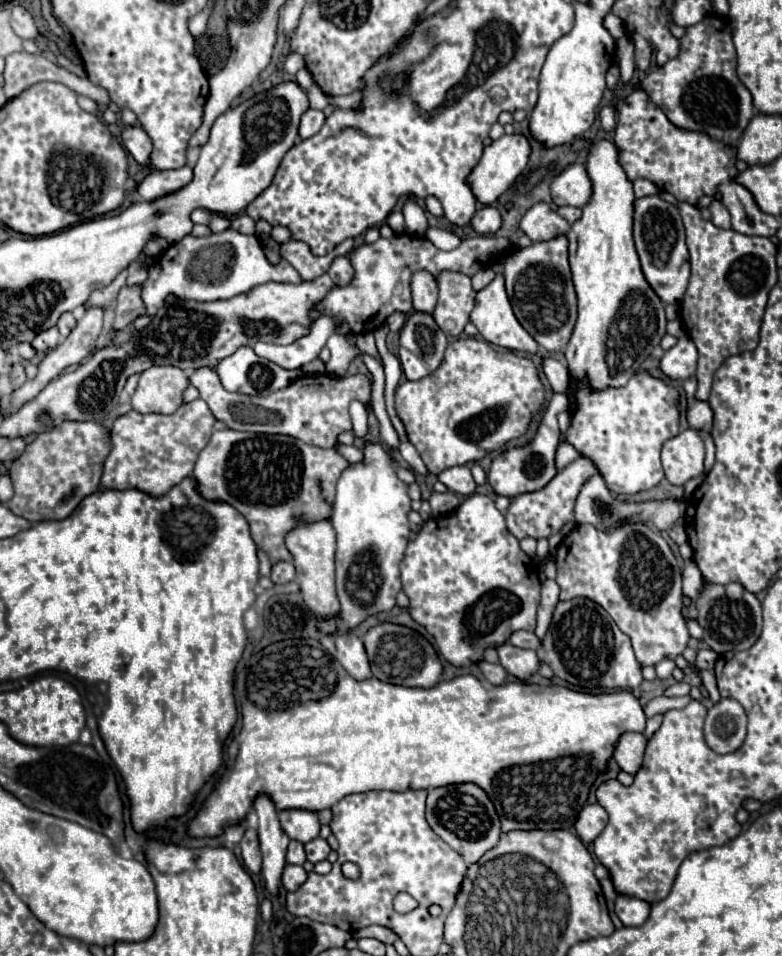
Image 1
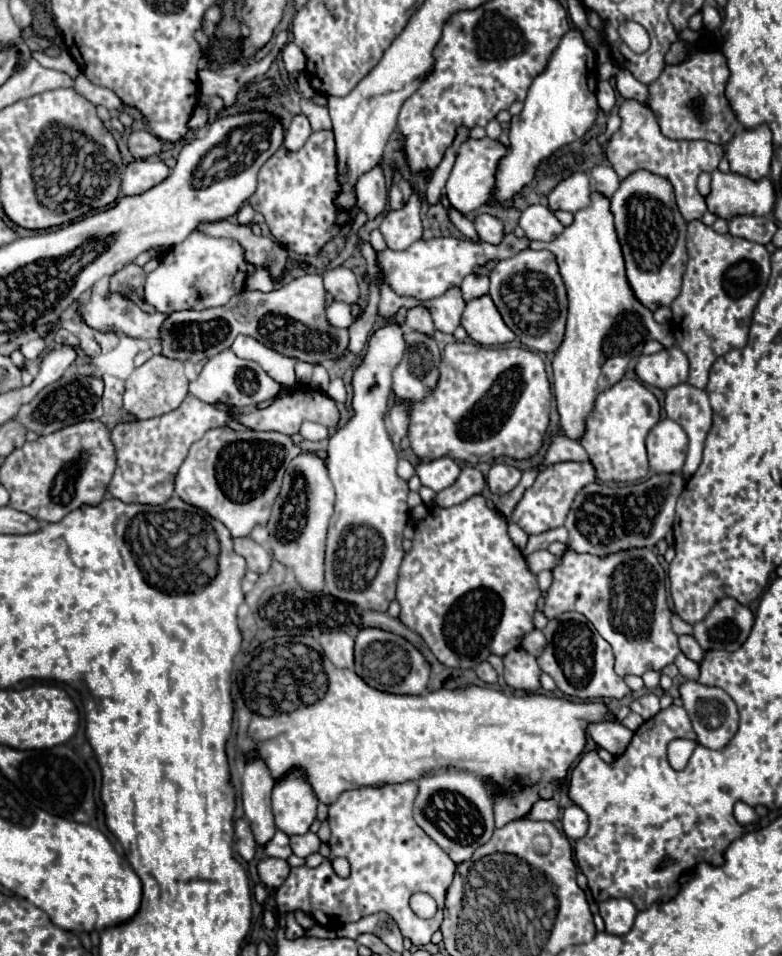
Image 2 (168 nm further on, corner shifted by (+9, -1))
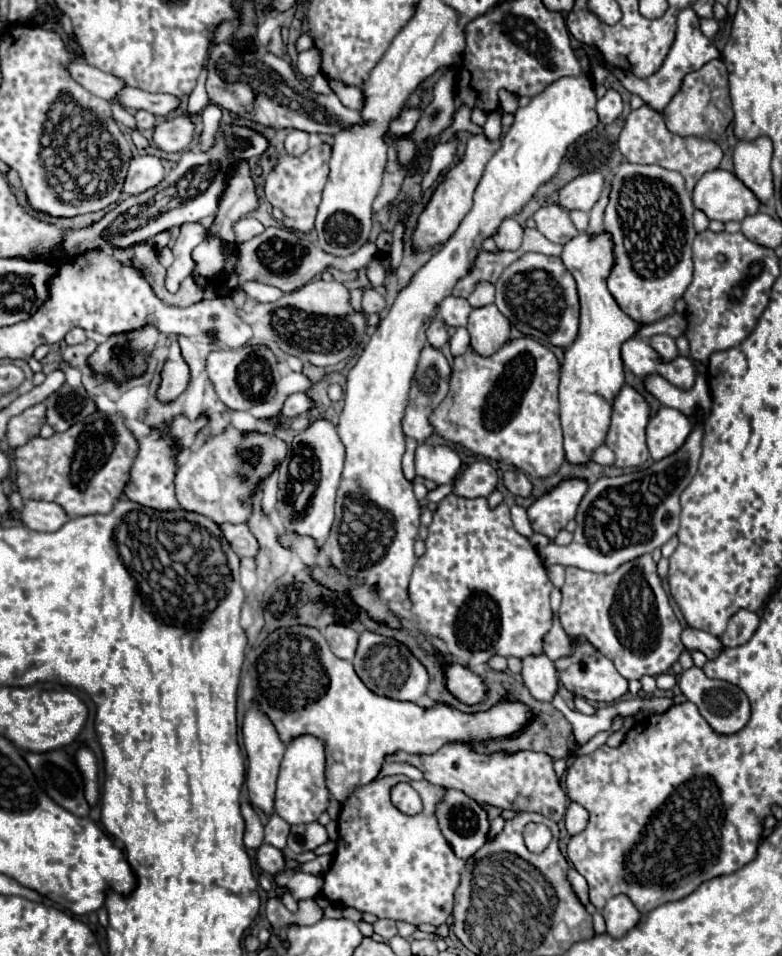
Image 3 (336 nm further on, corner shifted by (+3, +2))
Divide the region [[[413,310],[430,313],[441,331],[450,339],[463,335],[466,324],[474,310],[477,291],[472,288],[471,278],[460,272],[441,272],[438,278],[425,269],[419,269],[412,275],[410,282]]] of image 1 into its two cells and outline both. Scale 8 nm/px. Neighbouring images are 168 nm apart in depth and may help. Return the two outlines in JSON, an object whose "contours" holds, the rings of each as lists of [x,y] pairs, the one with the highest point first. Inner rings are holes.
{"contours":[[[[419,269],[412,275],[410,282],[413,310],[432,313],[439,296],[437,278],[425,269]]],[[[441,272],[437,284],[439,296],[431,315],[448,338],[457,339],[470,322],[477,291],[472,288],[471,278],[460,272]]]]}

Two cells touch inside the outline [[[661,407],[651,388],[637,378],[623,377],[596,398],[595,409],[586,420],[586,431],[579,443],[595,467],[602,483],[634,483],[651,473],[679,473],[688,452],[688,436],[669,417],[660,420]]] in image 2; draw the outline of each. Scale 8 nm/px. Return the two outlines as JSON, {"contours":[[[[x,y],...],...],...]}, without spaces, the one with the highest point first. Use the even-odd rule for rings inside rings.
{"contours":[[[[623,377],[596,398],[595,409],[586,420],[586,431],[579,443],[595,467],[596,479],[602,483],[634,483],[651,474],[645,439],[660,421],[661,407],[651,388],[637,378]]],[[[666,417],[649,430],[645,447],[651,473],[679,473],[688,452],[688,436],[679,423]]]]}

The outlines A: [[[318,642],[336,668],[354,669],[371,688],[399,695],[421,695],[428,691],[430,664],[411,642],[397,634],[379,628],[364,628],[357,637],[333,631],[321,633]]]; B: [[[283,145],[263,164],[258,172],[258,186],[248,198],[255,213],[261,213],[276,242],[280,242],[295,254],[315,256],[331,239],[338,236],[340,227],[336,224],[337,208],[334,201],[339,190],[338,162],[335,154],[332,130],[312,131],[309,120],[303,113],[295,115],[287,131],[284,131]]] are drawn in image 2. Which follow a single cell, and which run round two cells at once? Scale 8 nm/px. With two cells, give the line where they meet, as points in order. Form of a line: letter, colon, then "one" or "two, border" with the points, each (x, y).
A: two, border (354, 637), (353, 653), (354, 668)
B: two, border (312, 131), (298, 150), (293, 151), (282, 145)

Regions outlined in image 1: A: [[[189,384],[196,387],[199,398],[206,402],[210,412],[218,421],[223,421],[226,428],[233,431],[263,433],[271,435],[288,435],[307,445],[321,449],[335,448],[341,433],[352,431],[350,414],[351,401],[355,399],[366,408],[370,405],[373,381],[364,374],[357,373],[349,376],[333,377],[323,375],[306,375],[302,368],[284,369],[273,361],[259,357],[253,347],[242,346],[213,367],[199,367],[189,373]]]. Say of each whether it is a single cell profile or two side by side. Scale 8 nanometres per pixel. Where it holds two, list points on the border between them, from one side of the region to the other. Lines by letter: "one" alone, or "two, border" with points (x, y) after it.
A: two, border (215, 367), (220, 383), (225, 388), (250, 395), (266, 395), (290, 384), (304, 374)

